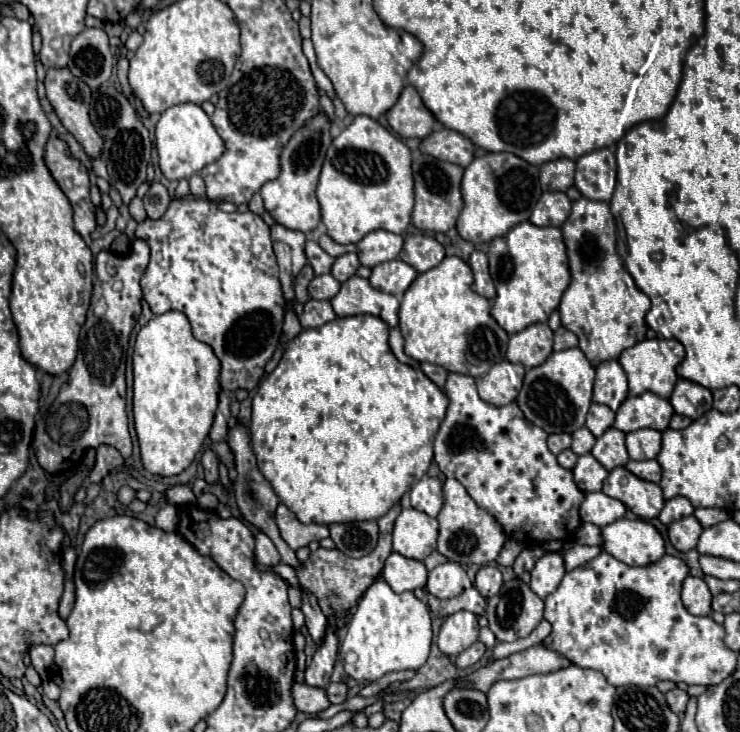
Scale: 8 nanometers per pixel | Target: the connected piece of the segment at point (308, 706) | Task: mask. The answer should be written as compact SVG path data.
M295 682L291 692L293 692L295 708L299 712L317 714L317 712L321 712L321 710L325 710L329 706L329 700L327 700L325 692L321 692L319 688L309 688L307 684L297 684Z

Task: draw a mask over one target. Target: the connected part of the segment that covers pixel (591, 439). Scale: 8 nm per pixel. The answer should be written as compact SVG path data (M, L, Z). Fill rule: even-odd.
M583 426L583 428L579 428L577 432L573 432L571 436L573 436L571 450L573 450L577 456L591 452L591 448L593 448L593 444L595 444L595 436L593 436L585 426Z

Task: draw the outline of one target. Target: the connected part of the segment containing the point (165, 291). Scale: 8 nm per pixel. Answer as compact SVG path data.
M203 198L173 200L165 216L159 220L139 222L135 236L145 240L151 248L151 260L141 278L143 298L153 314L165 314L171 310L183 312L193 328L193 336L213 346L215 356L221 362L219 384L227 392L245 388L251 392L257 388L267 360L273 356L281 338L285 298L279 282L279 268L271 248L267 222L253 212L223 212L215 202Z

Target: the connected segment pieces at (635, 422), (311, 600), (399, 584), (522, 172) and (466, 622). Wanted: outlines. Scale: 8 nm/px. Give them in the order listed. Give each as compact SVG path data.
M645 392L641 396L627 396L621 408L617 410L615 428L621 432L635 432L641 428L653 428L653 430L667 430L669 420L675 414L669 400Z
M303 592L303 606L301 606L301 612L305 614L305 626L307 626L307 632L309 636L313 638L313 642L319 646L327 634L327 618L323 616L319 604L317 604L317 598L313 594L307 594Z
M391 552L383 566L383 578L393 588L393 592L401 594L407 590L417 590L425 586L427 570L423 562L405 558L397 552Z
M489 152L481 158L475 158L465 168L461 194L465 206L457 220L457 232L461 234L461 238L473 244L491 242L497 236L505 236L505 232L509 232L515 224L529 218L533 204L537 204L537 166L509 152Z
M461 610L445 618L437 636L437 644L443 654L457 656L465 648L469 648L469 644L477 642L477 636L479 636L477 616L473 612Z

